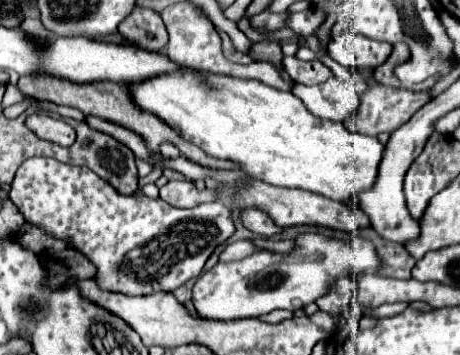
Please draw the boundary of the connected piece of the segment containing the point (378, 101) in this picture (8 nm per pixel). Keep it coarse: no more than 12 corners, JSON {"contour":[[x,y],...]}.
{"contour":[[369,86],[351,132],[395,132],[425,104],[427,90]]}

